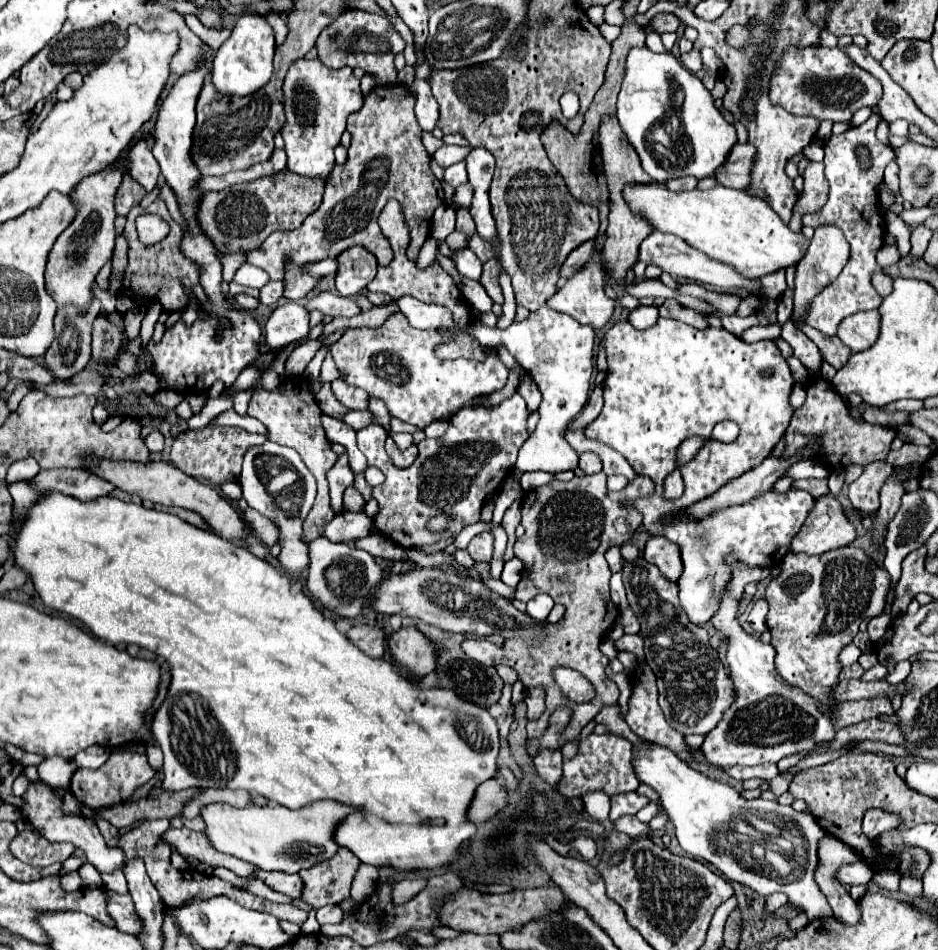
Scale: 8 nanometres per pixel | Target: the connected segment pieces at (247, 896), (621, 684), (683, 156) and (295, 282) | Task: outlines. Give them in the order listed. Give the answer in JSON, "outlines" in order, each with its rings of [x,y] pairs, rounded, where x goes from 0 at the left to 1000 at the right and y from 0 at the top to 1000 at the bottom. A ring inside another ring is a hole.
{"outlines":[[[[171,862],[171,864],[156,864],[151,866],[149,871],[141,873],[139,877],[134,877],[132,881],[128,881],[126,885],[126,892],[134,898],[136,904],[143,904],[143,902],[151,902],[154,911],[156,911],[156,919],[160,923],[160,927],[166,932],[173,948],[177,953],[194,953],[196,948],[203,948],[205,944],[230,944],[230,942],[241,942],[245,944],[247,948],[256,951],[256,953],[262,953],[264,957],[271,957],[271,959],[284,959],[284,961],[290,961],[294,963],[296,967],[305,967],[305,969],[311,969],[316,974],[322,974],[328,965],[326,959],[322,957],[316,957],[311,953],[301,953],[301,951],[290,951],[290,948],[284,948],[279,944],[273,944],[264,938],[258,938],[249,932],[245,932],[243,927],[237,927],[235,923],[230,921],[217,921],[213,917],[188,917],[181,908],[181,889],[175,889],[175,885],[171,885],[171,877],[175,877],[175,873],[181,873],[181,864],[179,862]]],[[[649,700],[646,702],[646,709],[657,719],[660,724],[661,733],[658,741],[661,744],[664,756],[666,756],[670,748],[670,738],[673,732],[672,715],[667,708],[655,709]]],[[[674,49],[670,54],[657,123],[670,151],[682,165],[684,178],[697,191],[712,191],[729,184],[740,184],[744,188],[759,186],[785,151],[783,134],[774,129],[761,113],[761,104],[748,85],[716,56],[701,58],[691,49]],[[699,134],[712,138],[719,151],[714,157],[691,146]]],[[[307,277],[305,292],[303,292],[303,296],[305,296],[303,313],[311,315],[311,317],[326,313],[328,306],[335,304],[335,300],[337,300],[337,296],[339,296],[339,294],[335,294],[335,292],[322,289],[320,285],[322,285],[322,281],[316,281],[316,279],[309,279],[309,277]]]]}

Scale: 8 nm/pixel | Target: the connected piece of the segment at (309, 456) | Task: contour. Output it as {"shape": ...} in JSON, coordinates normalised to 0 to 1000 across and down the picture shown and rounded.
{"shape":[[[307,397],[301,401],[303,405],[303,414],[292,412],[281,412],[281,409],[273,409],[269,416],[269,422],[264,426],[264,437],[273,439],[275,443],[279,443],[286,452],[286,462],[311,471],[320,477],[322,485],[326,487],[326,492],[330,494],[330,498],[337,502],[339,508],[339,521],[333,533],[333,538],[328,540],[326,548],[324,548],[324,569],[329,572],[345,565],[345,551],[350,553],[354,548],[354,544],[358,542],[354,532],[352,532],[352,515],[350,515],[350,504],[348,498],[352,496],[352,492],[358,485],[358,477],[352,473],[352,464],[345,458],[343,445],[341,445],[341,428],[335,420],[335,414],[330,412],[330,403],[326,397]]]}

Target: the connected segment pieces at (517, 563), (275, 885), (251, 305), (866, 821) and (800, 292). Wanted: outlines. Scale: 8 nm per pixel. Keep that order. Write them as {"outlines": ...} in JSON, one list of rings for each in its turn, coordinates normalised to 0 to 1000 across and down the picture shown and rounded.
{"outlines":[[[[546,586],[544,591],[537,593],[537,601],[535,601],[535,612],[544,618],[550,618],[552,612],[559,607],[561,599],[559,599],[559,593],[552,588],[552,586]]],[[[277,917],[273,921],[275,925],[279,925],[288,936],[296,938],[296,940],[305,940],[309,944],[320,944],[320,936],[322,936],[322,927],[320,923],[313,919],[284,919],[284,917]]],[[[256,308],[256,311],[252,311],[252,321],[254,321],[254,325],[269,329],[275,323],[275,317],[262,308]]],[[[926,852],[920,861],[919,873],[925,881],[936,881],[942,875],[957,871],[959,862],[951,856],[942,856],[940,852]]],[[[878,237],[878,239],[872,239],[866,254],[864,254],[864,260],[859,264],[859,268],[853,273],[851,277],[851,283],[849,283],[849,304],[846,304],[846,329],[844,329],[844,338],[857,338],[857,332],[864,327],[864,319],[868,317],[868,313],[881,302],[885,300],[885,296],[889,296],[898,281],[902,279],[904,275],[904,268],[906,268],[906,258],[904,254],[900,252],[900,247],[896,245],[896,241],[887,239],[887,237]]]]}

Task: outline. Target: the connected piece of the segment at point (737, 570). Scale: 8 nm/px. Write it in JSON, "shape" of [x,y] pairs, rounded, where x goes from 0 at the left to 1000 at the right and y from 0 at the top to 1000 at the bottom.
{"shape":[[[774,584],[772,593],[778,597],[778,612],[774,616],[774,620],[765,626],[765,641],[759,647],[757,656],[759,660],[770,666],[774,671],[774,700],[778,702],[778,719],[783,723],[783,738],[780,742],[772,748],[770,757],[765,759],[765,763],[759,767],[759,772],[751,774],[751,782],[748,782],[748,801],[744,805],[755,805],[761,809],[776,809],[783,805],[810,805],[810,803],[829,803],[834,797],[851,793],[851,791],[861,791],[866,788],[870,782],[874,780],[885,780],[889,778],[889,767],[887,761],[883,759],[883,755],[874,748],[872,740],[868,734],[855,729],[853,725],[840,721],[825,704],[825,683],[823,679],[814,679],[810,673],[804,673],[802,668],[797,668],[789,656],[787,656],[787,637],[789,637],[789,628],[793,624],[793,618],[797,614],[802,614],[804,609],[814,609],[821,605],[821,599],[810,599],[810,597],[800,597],[795,593],[791,593],[787,586],[783,584]]]}

